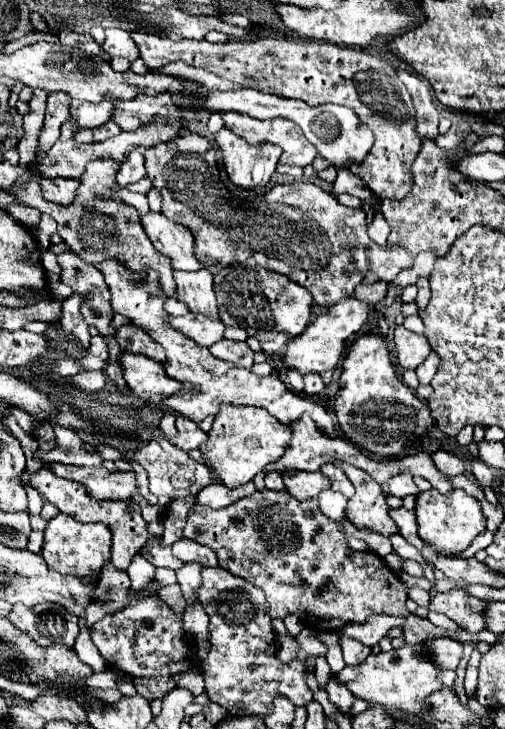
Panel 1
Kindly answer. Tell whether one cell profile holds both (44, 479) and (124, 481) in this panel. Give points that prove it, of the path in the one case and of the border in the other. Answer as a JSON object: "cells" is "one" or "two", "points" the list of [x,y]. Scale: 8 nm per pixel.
{"cells":"two","points":[[50,464],[51,470],[58,477],[68,478],[82,484],[83,488],[86,488],[87,494],[95,500],[130,501]]}

